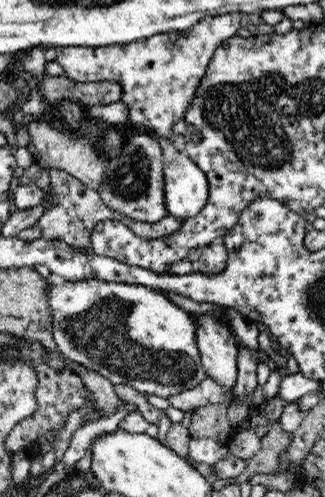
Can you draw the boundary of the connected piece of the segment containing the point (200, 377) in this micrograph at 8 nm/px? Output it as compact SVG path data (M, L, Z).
M55 276L49 279L49 283L53 338L66 359L91 368L114 384L125 384L142 394L157 395L163 399L197 387L208 376L197 348L197 322L163 292L145 286L99 280L69 283Z

